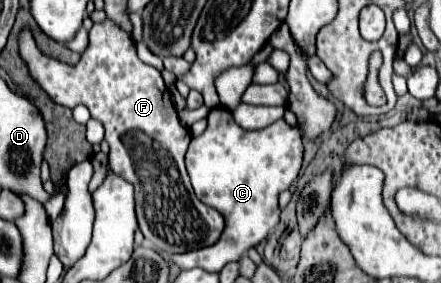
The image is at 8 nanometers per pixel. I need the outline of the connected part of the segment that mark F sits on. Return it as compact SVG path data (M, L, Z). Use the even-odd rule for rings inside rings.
M106 18L104 22L94 22L94 26L88 32L88 50L80 58L76 66L70 66L66 62L60 62L56 58L50 58L42 54L34 42L32 30L22 28L18 34L18 54L28 66L28 72L36 84L60 106L74 108L76 104L84 104L90 110L90 116L98 122L102 122L106 136L104 140L110 146L110 166L114 174L120 174L124 180L128 180L134 186L134 198L136 198L136 218L138 226L144 234L144 238L158 250L166 254L182 254L190 250L198 250L202 246L212 246L220 238L224 230L224 216L202 204L192 186L190 178L184 168L184 154L190 144L190 132L180 124L176 108L172 104L170 92L160 76L160 72L148 64L144 64L136 56L136 44L130 38L128 32L116 28L116 22Z

